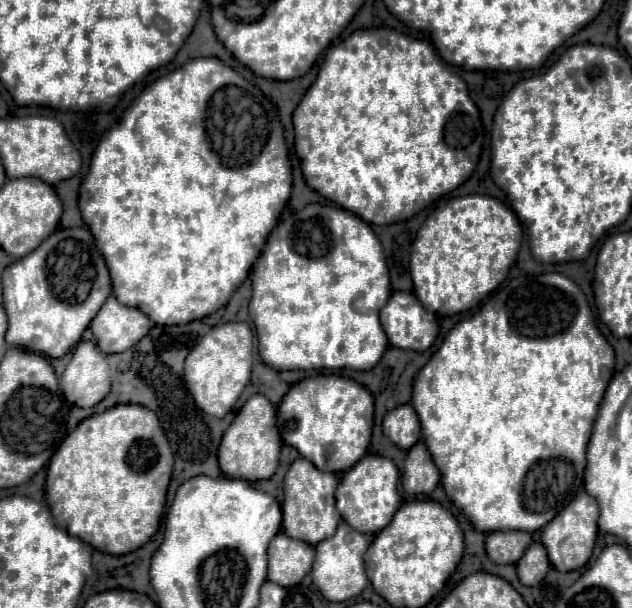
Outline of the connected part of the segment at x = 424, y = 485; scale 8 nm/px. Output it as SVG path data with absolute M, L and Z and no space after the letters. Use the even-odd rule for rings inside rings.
M417 442L405 460L403 488L409 494L431 494L439 484L437 466L423 442Z

